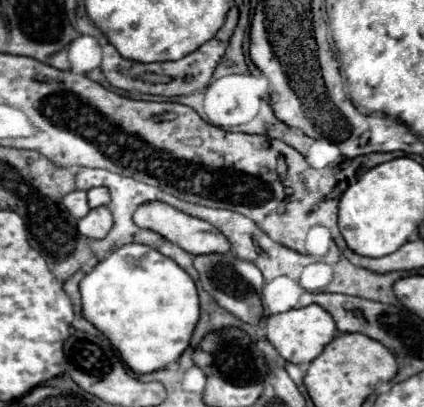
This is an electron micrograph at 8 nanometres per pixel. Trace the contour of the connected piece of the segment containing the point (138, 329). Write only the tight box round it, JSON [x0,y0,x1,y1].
[80,245,200,373]

